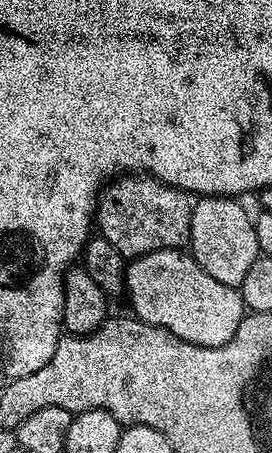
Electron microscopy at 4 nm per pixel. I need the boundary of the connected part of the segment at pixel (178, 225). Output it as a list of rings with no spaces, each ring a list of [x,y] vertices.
[[[125,172],[114,177],[98,193],[95,226],[101,229],[98,230],[100,237],[115,244],[127,260],[141,258],[156,250],[180,250],[189,244],[194,201],[194,195],[189,191],[169,186],[148,173]]]

